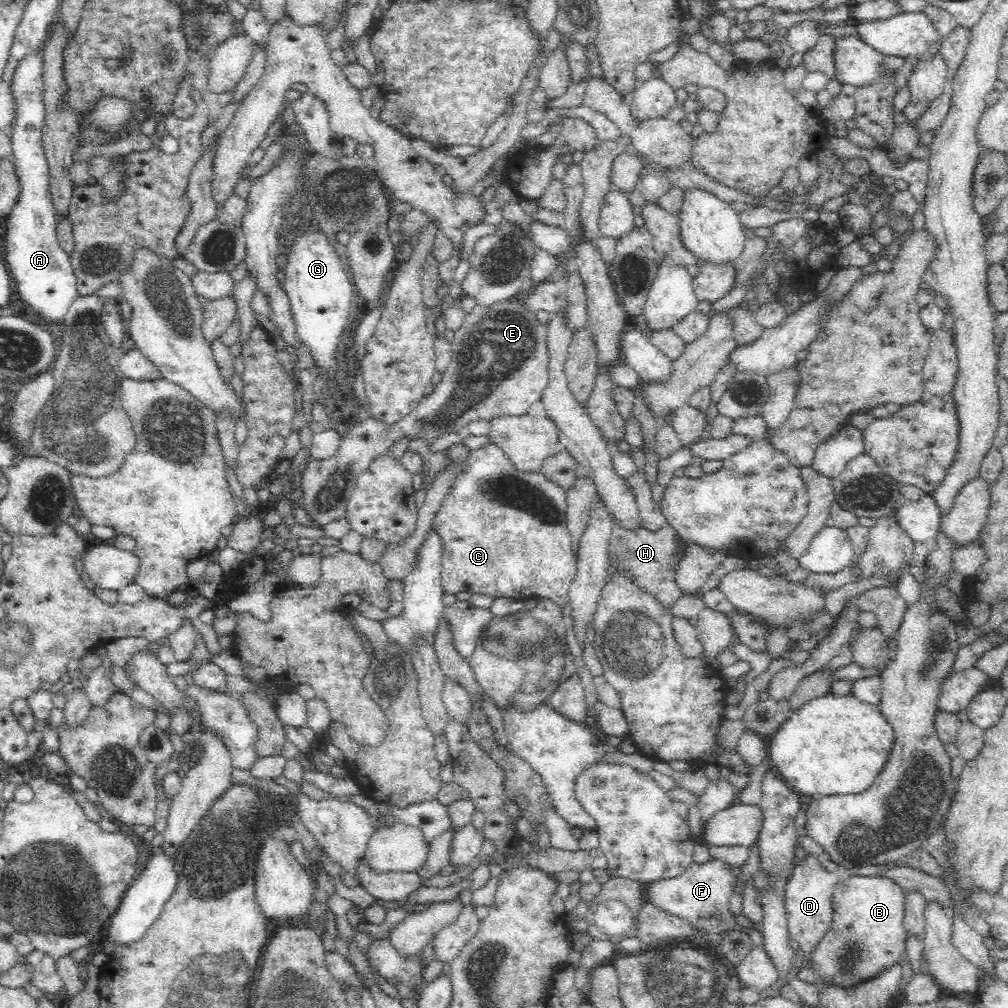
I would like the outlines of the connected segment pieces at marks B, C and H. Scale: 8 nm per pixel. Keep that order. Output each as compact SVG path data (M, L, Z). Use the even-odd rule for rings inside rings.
M852 875L834 887L831 897L831 927L807 956L809 968L822 986L854 988L901 962L908 933L903 924L902 888L883 876Z
M494 443L486 444L478 450L472 449L466 460L466 466L458 473L451 484L450 492L444 497L442 506L432 520L436 531L442 535L444 541L443 550L443 572L441 575L441 586L446 594L458 595L460 592L471 594L486 594L493 599L513 598L516 601L528 601L534 598L552 600L561 608L569 601L569 587L577 574L577 558L572 553L570 533L567 529L567 493L559 486L552 484L539 472L518 472L517 468L510 462L504 451Z
M612 518L608 550L608 562L618 564L618 570L631 570L638 579L637 584L650 592L665 608L671 609L678 598L686 595L678 587L675 578L676 529L670 523L664 524L658 532L650 532L643 526L640 530L624 530Z

